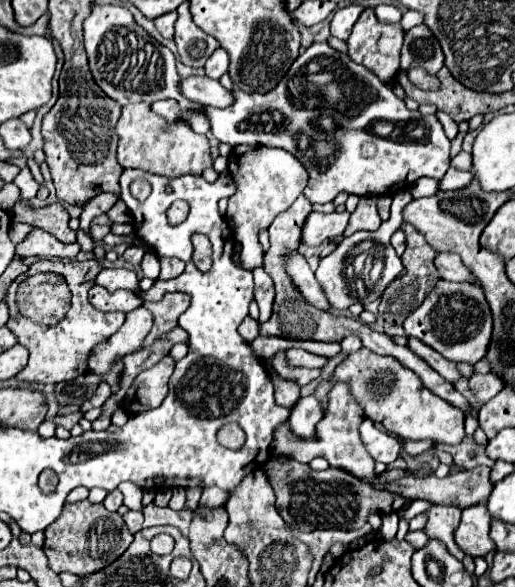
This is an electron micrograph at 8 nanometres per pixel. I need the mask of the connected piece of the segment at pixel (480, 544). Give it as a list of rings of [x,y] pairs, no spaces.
[[[484,504],[462,510],[462,520],[456,530],[456,544],[464,550],[466,556],[478,558],[496,550],[496,544],[488,536],[490,520],[492,516],[486,512]]]

